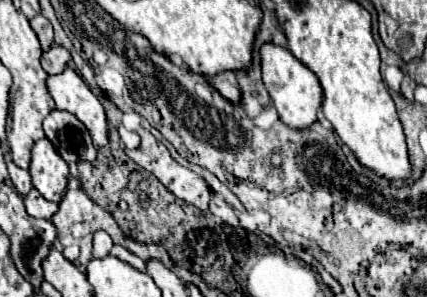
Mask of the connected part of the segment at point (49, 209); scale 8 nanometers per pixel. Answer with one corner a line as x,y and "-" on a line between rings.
31,188
31,192
23,200
25,200
27,214
31,214
33,218
49,220
57,212
57,204
49,202
49,200
43,200
43,196
39,196
39,192
35,192
35,188

